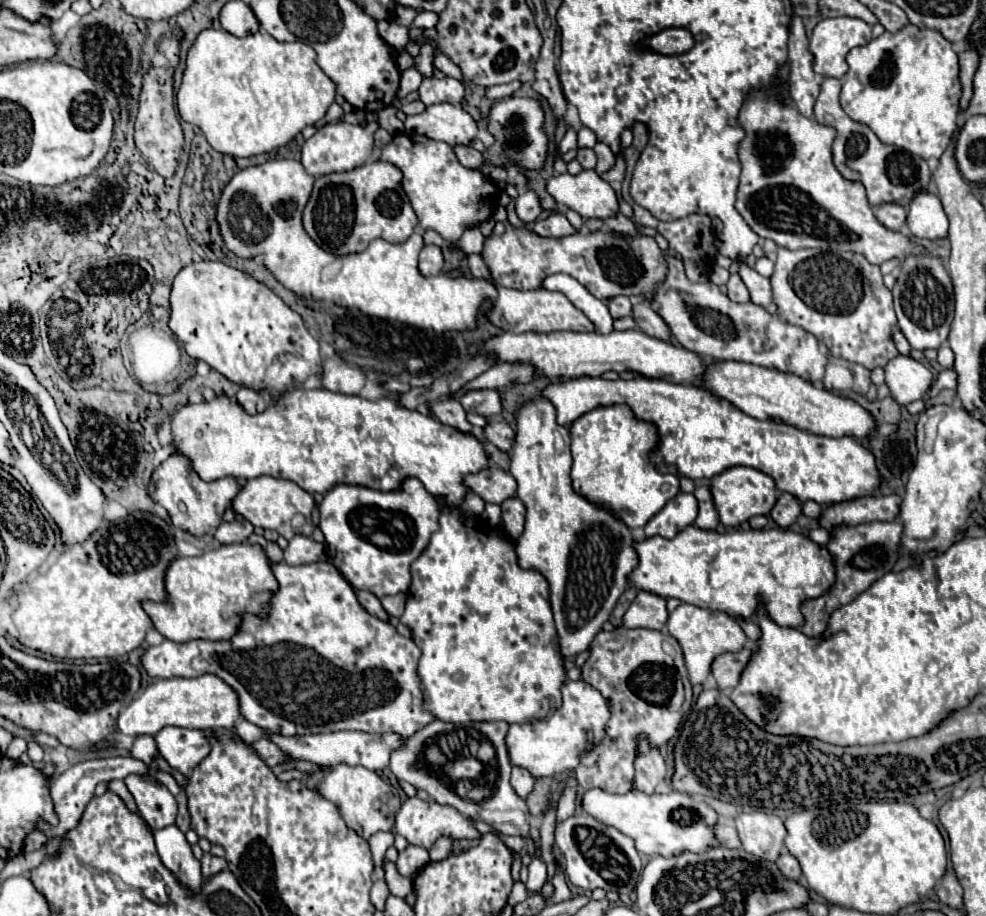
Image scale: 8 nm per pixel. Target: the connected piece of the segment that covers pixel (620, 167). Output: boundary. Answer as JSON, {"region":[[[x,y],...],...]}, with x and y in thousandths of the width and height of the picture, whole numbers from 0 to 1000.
{"region":[[[626,170],[624,179],[618,188],[614,188],[610,190],[610,194],[612,197],[618,199],[619,201],[627,201],[630,200],[634,193],[635,189],[635,180],[634,180],[634,175],[631,170]]]}

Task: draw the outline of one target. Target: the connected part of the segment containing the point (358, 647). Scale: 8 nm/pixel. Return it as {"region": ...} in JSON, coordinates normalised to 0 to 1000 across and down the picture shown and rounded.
{"region":[[[289,614],[285,616],[275,616],[275,624],[279,629],[279,633],[283,635],[283,642],[275,648],[273,655],[273,666],[271,672],[257,672],[253,670],[240,686],[240,692],[232,699],[192,699],[192,701],[173,701],[173,699],[165,699],[161,705],[149,705],[147,714],[143,716],[143,725],[147,729],[147,734],[151,736],[151,740],[159,742],[159,740],[177,740],[177,738],[186,738],[186,740],[200,740],[204,736],[218,736],[220,740],[224,740],[228,747],[236,749],[240,762],[242,762],[242,775],[244,782],[269,797],[277,797],[277,801],[289,801],[289,803],[297,803],[297,801],[330,801],[330,799],[340,799],[340,797],[364,797],[364,799],[374,799],[374,801],[405,801],[407,806],[415,806],[419,803],[423,797],[431,795],[435,788],[439,788],[439,779],[435,779],[429,773],[429,758],[425,753],[425,740],[423,740],[423,721],[427,716],[427,710],[423,707],[423,703],[415,697],[409,697],[401,683],[397,683],[395,679],[384,677],[382,672],[374,670],[364,657],[362,651],[358,646],[358,642],[354,640],[354,635],[350,635],[350,631],[346,629],[346,624],[334,616],[334,614],[319,614],[319,616],[311,616],[311,618],[293,618]]]}

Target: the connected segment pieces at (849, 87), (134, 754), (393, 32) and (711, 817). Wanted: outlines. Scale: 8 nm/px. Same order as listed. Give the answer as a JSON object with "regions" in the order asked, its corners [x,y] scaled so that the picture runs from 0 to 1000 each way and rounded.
{"regions":[[[[922,26],[918,31],[914,31],[912,35],[896,35],[891,41],[883,44],[879,50],[873,50],[873,52],[865,52],[861,59],[859,59],[859,70],[861,70],[861,76],[859,81],[855,83],[855,98],[853,98],[853,116],[855,120],[869,133],[875,133],[879,135],[894,155],[898,157],[906,157],[906,159],[912,159],[916,164],[922,164],[924,168],[930,168],[934,170],[936,175],[952,175],[954,168],[958,166],[962,153],[965,153],[965,146],[967,142],[971,140],[971,118],[973,118],[973,107],[975,107],[975,92],[973,92],[973,70],[971,70],[971,59],[965,55],[965,48],[948,33],[932,33],[930,28]]],[[[141,803],[135,810],[135,817],[131,819],[131,823],[133,823],[133,828],[139,828],[147,834],[153,834],[153,830],[159,825],[159,814],[157,814],[155,803]]],[[[384,22],[384,35],[386,35],[386,41],[397,48],[399,52],[403,55],[411,55],[413,48],[415,48],[415,39],[413,39],[413,31],[411,28],[405,28],[403,24],[399,22]]],[[[599,860],[589,871],[589,882],[605,893],[614,902],[626,904],[630,910],[642,915],[646,930],[660,934],[685,934],[693,928],[699,930],[717,930],[721,924],[725,924],[723,902],[727,897],[727,889],[721,880],[717,880],[713,873],[703,873],[699,867],[691,865],[678,865],[678,867],[652,867],[648,862],[638,862],[636,867],[618,867],[610,860]]]]}

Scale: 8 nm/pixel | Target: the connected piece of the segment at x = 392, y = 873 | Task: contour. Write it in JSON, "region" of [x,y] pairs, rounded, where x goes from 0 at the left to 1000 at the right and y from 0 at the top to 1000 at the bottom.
{"region":[[[392,939],[388,941],[388,948],[390,948],[390,961],[392,961],[392,965],[395,965],[397,976],[399,976],[399,978],[405,978],[405,980],[411,980],[411,978],[419,972],[417,961],[405,956],[403,950],[401,950],[401,943],[397,943],[397,941],[392,941]]]}

